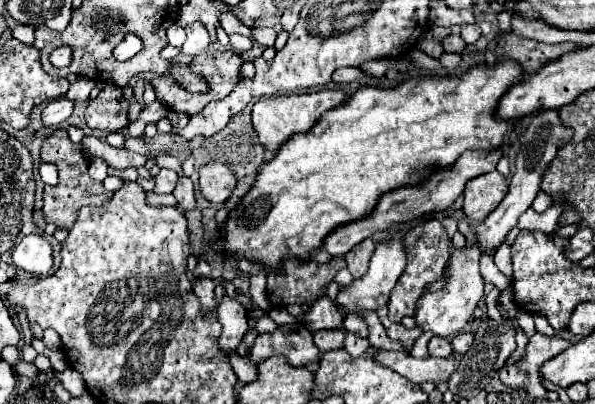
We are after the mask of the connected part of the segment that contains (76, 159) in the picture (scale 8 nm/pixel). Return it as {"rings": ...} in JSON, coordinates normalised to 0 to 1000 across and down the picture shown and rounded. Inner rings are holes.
{"rings":[[[92,319],[86,339],[76,344],[72,369],[69,369],[69,399],[89,403],[99,418],[99,453],[92,463],[76,463],[72,473],[72,532],[79,552],[89,552],[99,567],[116,567],[129,537],[129,522],[139,507],[173,507],[180,493],[187,493],[190,473],[176,473],[170,448],[160,448],[150,438],[150,399],[143,379],[136,374],[133,359],[123,359],[119,344],[113,339],[109,319]]]}

